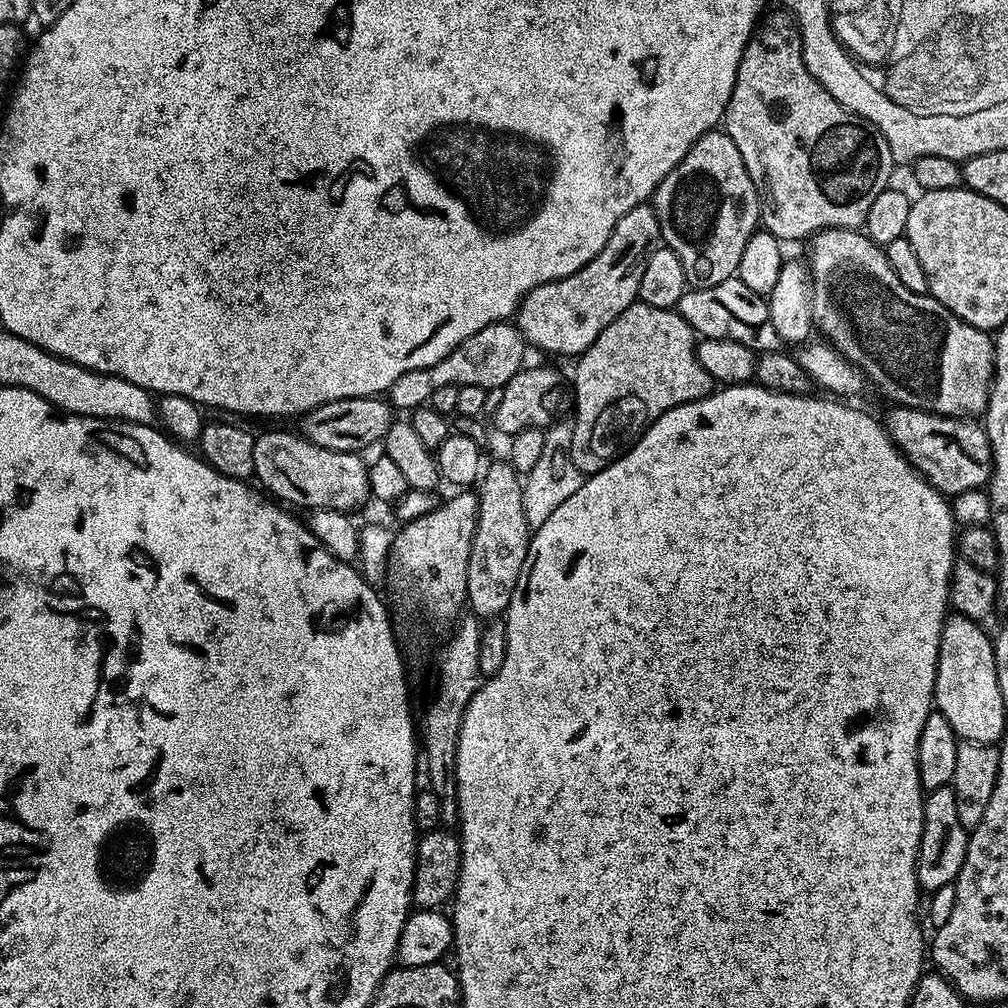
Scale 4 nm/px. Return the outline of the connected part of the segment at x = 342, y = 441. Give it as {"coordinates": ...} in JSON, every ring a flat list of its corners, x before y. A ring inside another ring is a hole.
{"coordinates":[[355,396,326,402,302,417,302,435,311,444,326,450,363,453,371,444,379,445,394,421,394,409,387,399,375,396]]}

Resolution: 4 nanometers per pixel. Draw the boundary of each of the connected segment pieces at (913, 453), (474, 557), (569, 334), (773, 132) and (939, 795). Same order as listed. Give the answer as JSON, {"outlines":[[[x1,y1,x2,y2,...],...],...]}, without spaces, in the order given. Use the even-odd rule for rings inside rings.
{"outlines":[[[889,407,888,436,900,453,923,474,925,480,951,498,966,490,984,488,992,477,992,451,983,427,975,419,939,416,926,410]],[[508,462,494,465,489,472,487,469,478,484,480,505,470,550,466,604,472,607,471,615,484,622,507,613,518,574,522,574,522,562,526,562,530,529,522,506,523,493,521,477]],[[651,203,639,204,634,210,622,214,622,218,618,218,618,226,614,226,604,249,593,260,586,262,582,270,561,280,534,286,534,290,525,294,523,302,514,313,516,329,524,336,525,345,532,347,533,344,534,347,541,348,544,352,553,352,556,356,579,357,581,352,585,352,592,345,594,338,598,338,598,334,602,334,602,330,606,330,606,326,610,326,610,322,614,322,618,314,622,314,622,310,637,303,642,270,646,270,648,255,660,243,658,218]],[[769,11,748,40,742,62,738,62,730,102,724,111,723,131,728,133,734,146,738,146,738,154,742,154,742,162,756,187,763,231,787,242,807,241,828,228,859,229,866,225,870,206,878,194,889,187,891,180,888,179,894,167,890,146,873,124,866,123,861,116,855,116,830,98,810,70,806,70,800,28,791,12,779,11]],[[947,788,931,789,924,797,924,825,922,826,922,842,916,859,916,877,921,889,925,893,934,893,942,890,942,886,955,884,958,874,962,870,962,862,966,858,966,846,968,845,969,829,962,826,958,819,958,802,954,802,954,790]]]}

